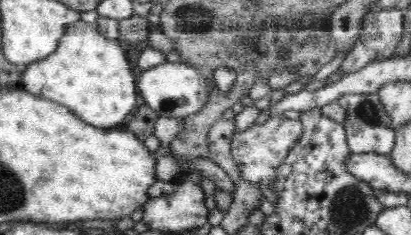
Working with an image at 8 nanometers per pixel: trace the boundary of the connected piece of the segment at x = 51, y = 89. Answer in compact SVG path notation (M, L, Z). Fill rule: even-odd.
M79 20L78 25L70 25L69 29L66 29L57 48L48 57L26 65L22 82L28 93L65 105L71 113L78 115L80 120L104 129L116 128L130 119L135 113L136 97L140 97L136 95L136 75L132 73L118 39L102 37L100 30L96 31Z

